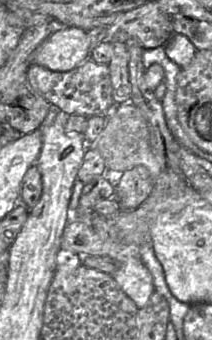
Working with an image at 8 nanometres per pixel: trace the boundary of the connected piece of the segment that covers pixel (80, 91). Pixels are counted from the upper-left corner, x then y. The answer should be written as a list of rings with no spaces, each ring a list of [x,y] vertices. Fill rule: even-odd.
[[[90,58],[78,67],[66,72],[51,71],[32,63],[26,73],[31,87],[52,106],[65,115],[105,116],[116,106],[112,97],[112,86],[108,65],[97,64]]]

